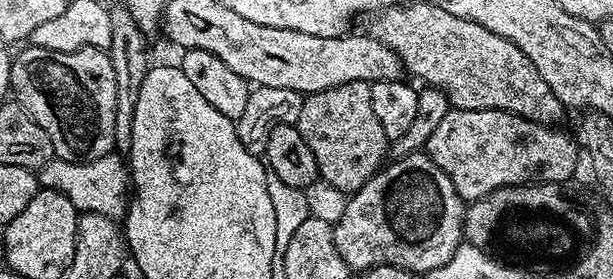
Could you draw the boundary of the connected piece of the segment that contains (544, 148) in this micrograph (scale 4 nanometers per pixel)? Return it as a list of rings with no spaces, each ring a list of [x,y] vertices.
[[[449,109],[438,128],[430,136],[426,153],[446,176],[450,176],[450,184],[463,198],[465,203],[486,196],[503,186],[527,186],[529,182],[567,183],[567,178],[576,170],[576,161],[582,158],[582,150],[577,139],[572,138],[564,128],[544,126],[541,122],[531,122],[517,114],[501,110],[458,110]]]

